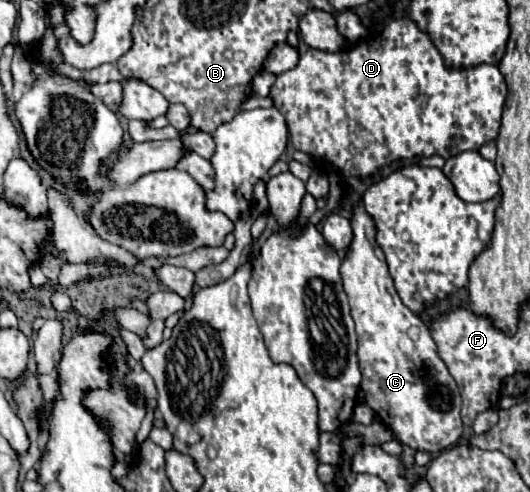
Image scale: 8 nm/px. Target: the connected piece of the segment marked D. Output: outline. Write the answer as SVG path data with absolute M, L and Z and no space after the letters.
M400 17L394 19L386 25L386 29L378 35L366 37L362 39L356 47L352 49L344 49L344 51L336 51L336 53L328 53L328 51L320 51L320 49L308 49L306 53L300 55L300 61L294 69L284 71L278 75L270 97L274 99L274 107L284 115L286 123L288 123L288 131L290 131L290 141L296 149L310 153L312 157L320 159L322 165L334 165L338 171L342 171L344 175L372 175L374 171L380 169L380 165L390 165L396 159L414 159L414 157L430 157L430 155L442 155L444 159L454 157L462 151L478 151L484 143L492 141L498 135L500 129L500 117L502 117L502 109L504 109L504 101L506 101L506 81L502 77L502 73L498 71L496 65L476 65L476 67L468 67L468 69L456 69L456 67L446 67L444 57L440 55L440 51L432 45L428 33L424 33L412 19L408 17Z

